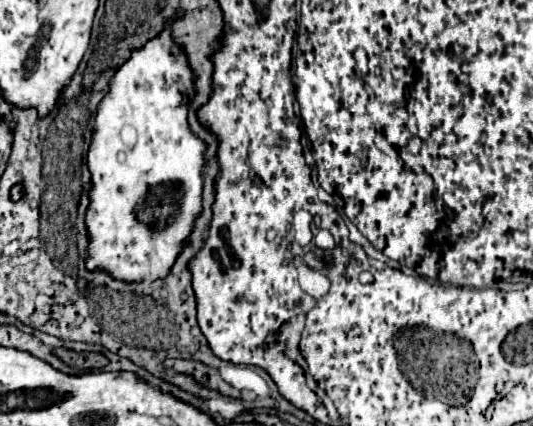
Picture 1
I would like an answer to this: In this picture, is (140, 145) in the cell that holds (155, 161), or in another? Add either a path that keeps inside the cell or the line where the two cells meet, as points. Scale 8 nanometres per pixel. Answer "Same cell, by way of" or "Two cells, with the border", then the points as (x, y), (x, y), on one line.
Same cell, by way of (147, 156)

